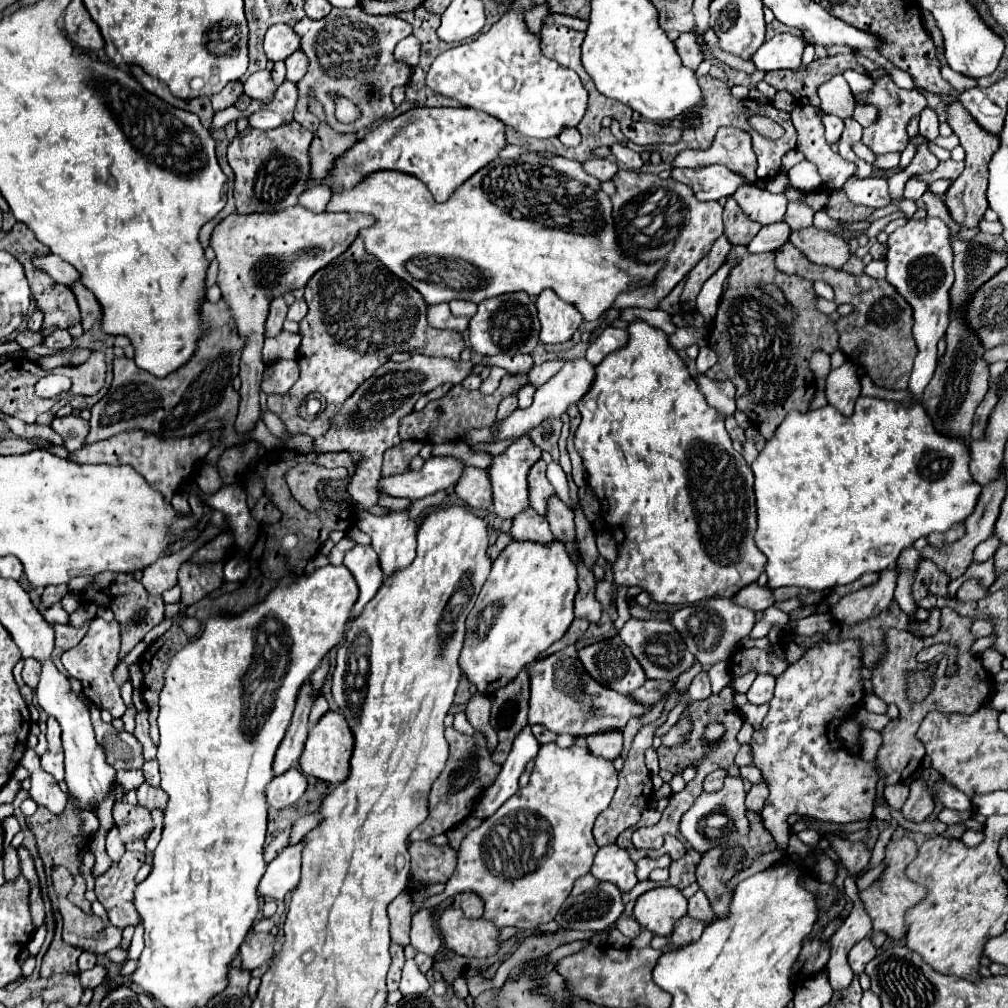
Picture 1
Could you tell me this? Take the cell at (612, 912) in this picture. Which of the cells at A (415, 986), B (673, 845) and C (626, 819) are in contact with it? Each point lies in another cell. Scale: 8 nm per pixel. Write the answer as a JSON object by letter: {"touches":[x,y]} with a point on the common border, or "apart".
{"A":"apart","B":"apart","C":"apart"}

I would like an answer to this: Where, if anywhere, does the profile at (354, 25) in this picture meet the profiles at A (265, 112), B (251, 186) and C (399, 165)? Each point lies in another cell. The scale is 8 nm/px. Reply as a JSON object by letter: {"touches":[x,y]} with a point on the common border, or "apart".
{"A":{"touches":[296,101]},"B":{"touches":[304,126]},"C":{"touches":[376,123]}}

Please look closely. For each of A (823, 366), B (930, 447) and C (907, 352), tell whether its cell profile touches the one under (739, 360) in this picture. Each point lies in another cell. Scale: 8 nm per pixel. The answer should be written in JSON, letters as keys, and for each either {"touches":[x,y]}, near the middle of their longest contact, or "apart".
{"A":{"touches":[809,362]},"B":{"touches":[785,418]},"C":{"touches":[789,273]}}

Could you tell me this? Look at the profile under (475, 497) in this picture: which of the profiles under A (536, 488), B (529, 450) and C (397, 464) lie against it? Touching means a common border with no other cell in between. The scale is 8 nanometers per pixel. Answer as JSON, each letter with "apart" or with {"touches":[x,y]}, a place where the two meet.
{"A":"apart","B":{"touches":[491,489]},"C":"apart"}

